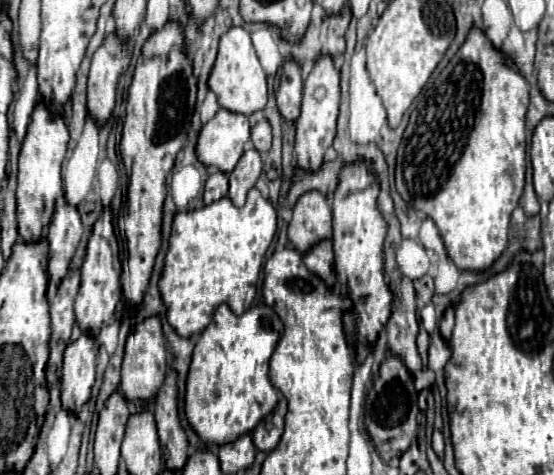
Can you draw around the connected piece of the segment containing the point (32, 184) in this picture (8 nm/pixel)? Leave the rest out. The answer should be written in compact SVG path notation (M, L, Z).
M38 101L28 133L22 141L20 161L18 161L18 189L16 189L16 217L18 233L24 243L36 243L44 237L44 227L54 215L54 203L62 193L60 167L66 157L68 145L68 127L62 115L52 115L50 109Z

